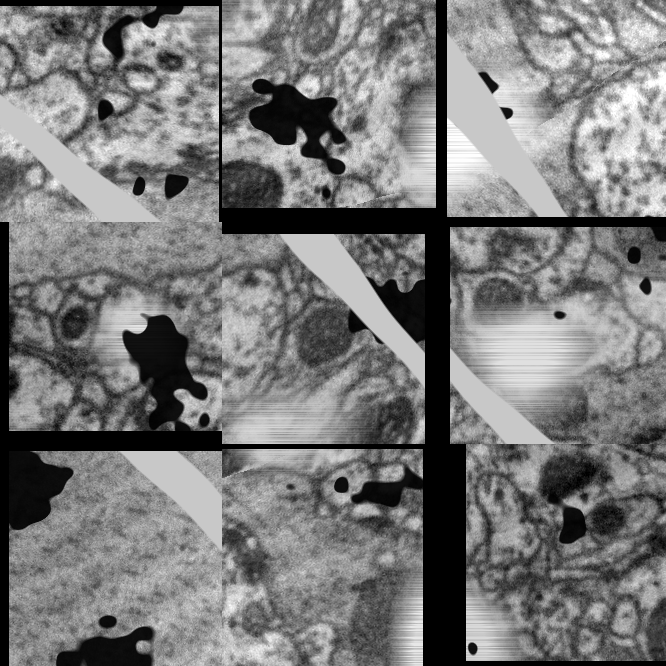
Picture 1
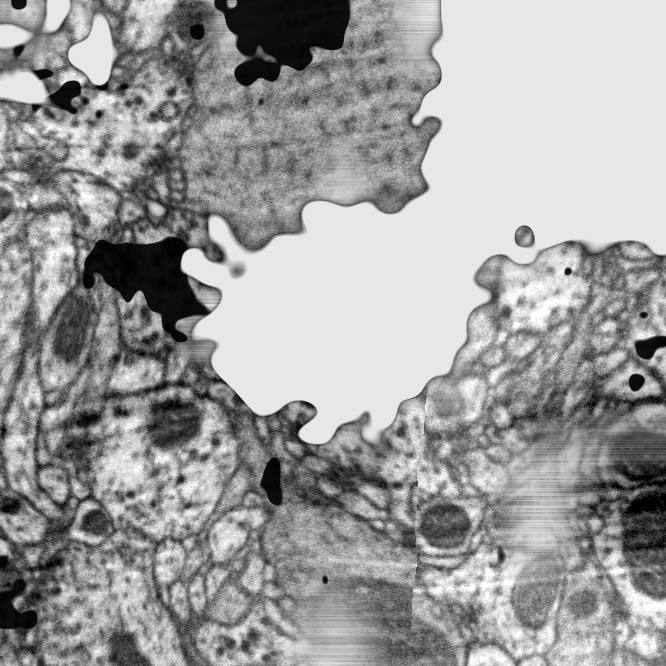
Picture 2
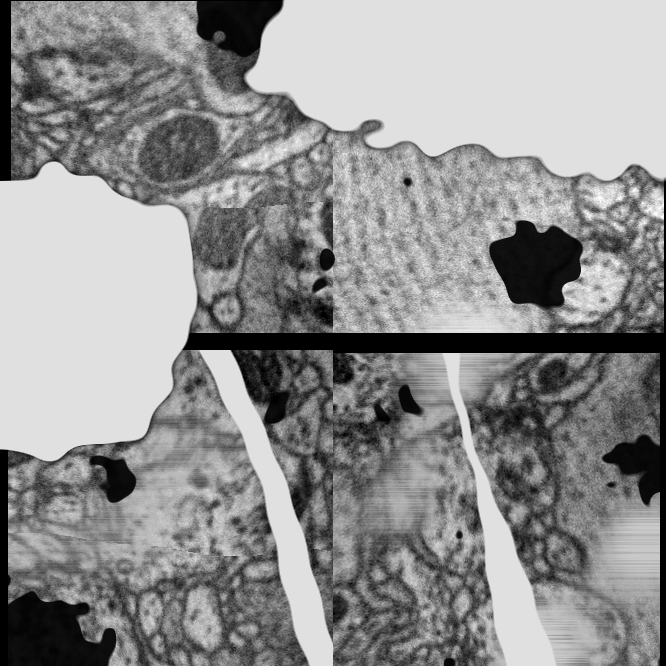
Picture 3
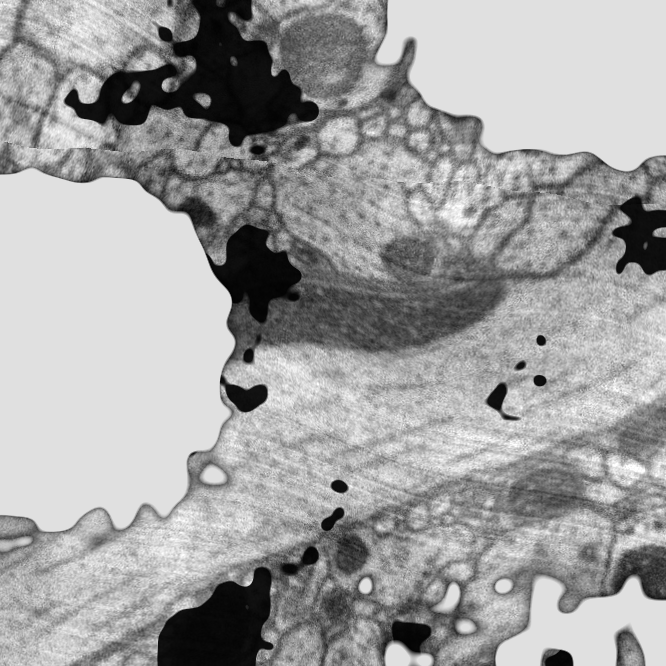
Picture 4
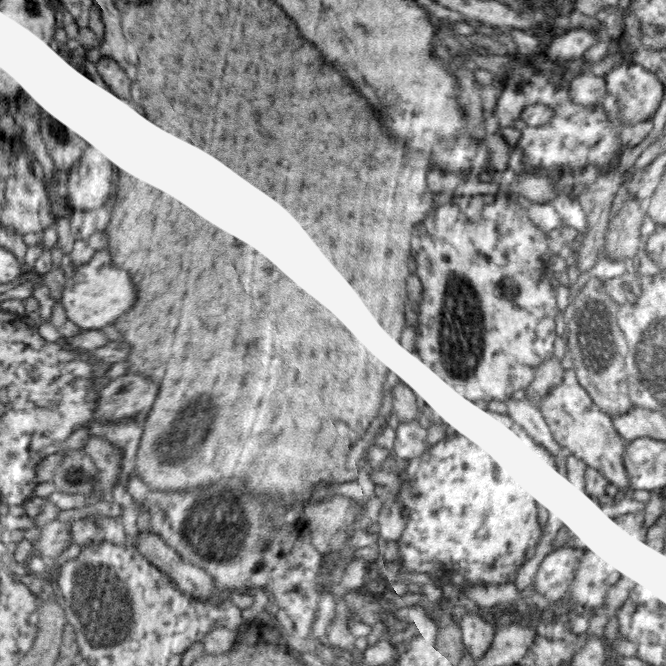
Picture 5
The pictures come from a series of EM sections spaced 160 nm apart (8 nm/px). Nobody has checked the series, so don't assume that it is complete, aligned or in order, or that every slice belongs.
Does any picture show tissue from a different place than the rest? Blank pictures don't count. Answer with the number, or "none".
4

